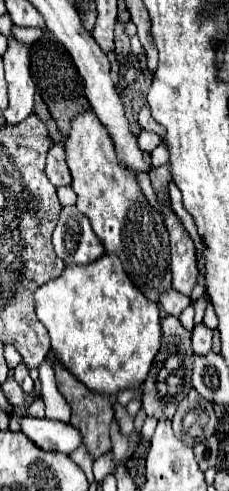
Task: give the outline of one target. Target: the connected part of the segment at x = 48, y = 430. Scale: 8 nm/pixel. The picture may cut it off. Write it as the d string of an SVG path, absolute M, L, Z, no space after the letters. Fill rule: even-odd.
M25 415L21 419L21 433L25 433L25 437L29 437L29 441L33 441L43 451L69 455L81 445L81 433L73 425L51 421L47 417L35 419Z

